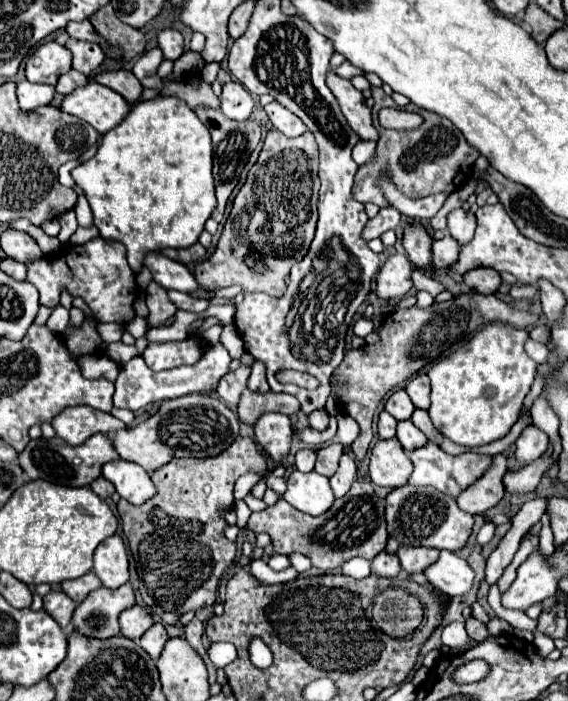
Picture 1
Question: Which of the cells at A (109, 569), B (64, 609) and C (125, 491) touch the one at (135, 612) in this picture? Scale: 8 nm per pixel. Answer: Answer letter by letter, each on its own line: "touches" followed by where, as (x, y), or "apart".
A: apart
B: apart
C: apart

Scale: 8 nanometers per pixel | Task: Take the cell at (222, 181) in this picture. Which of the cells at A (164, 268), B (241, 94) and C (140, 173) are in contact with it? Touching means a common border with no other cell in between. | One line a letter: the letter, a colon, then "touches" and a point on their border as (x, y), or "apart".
A: apart
B: touches (231, 118)
C: touches (211, 159)

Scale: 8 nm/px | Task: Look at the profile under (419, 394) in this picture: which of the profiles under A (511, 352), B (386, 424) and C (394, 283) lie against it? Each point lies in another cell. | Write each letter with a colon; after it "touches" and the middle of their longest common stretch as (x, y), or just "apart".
A: touches (430, 391)
B: apart
C: apart

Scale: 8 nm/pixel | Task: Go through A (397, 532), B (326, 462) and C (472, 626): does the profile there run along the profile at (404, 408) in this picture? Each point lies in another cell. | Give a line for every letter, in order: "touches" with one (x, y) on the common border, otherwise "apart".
A: apart
B: apart
C: apart

